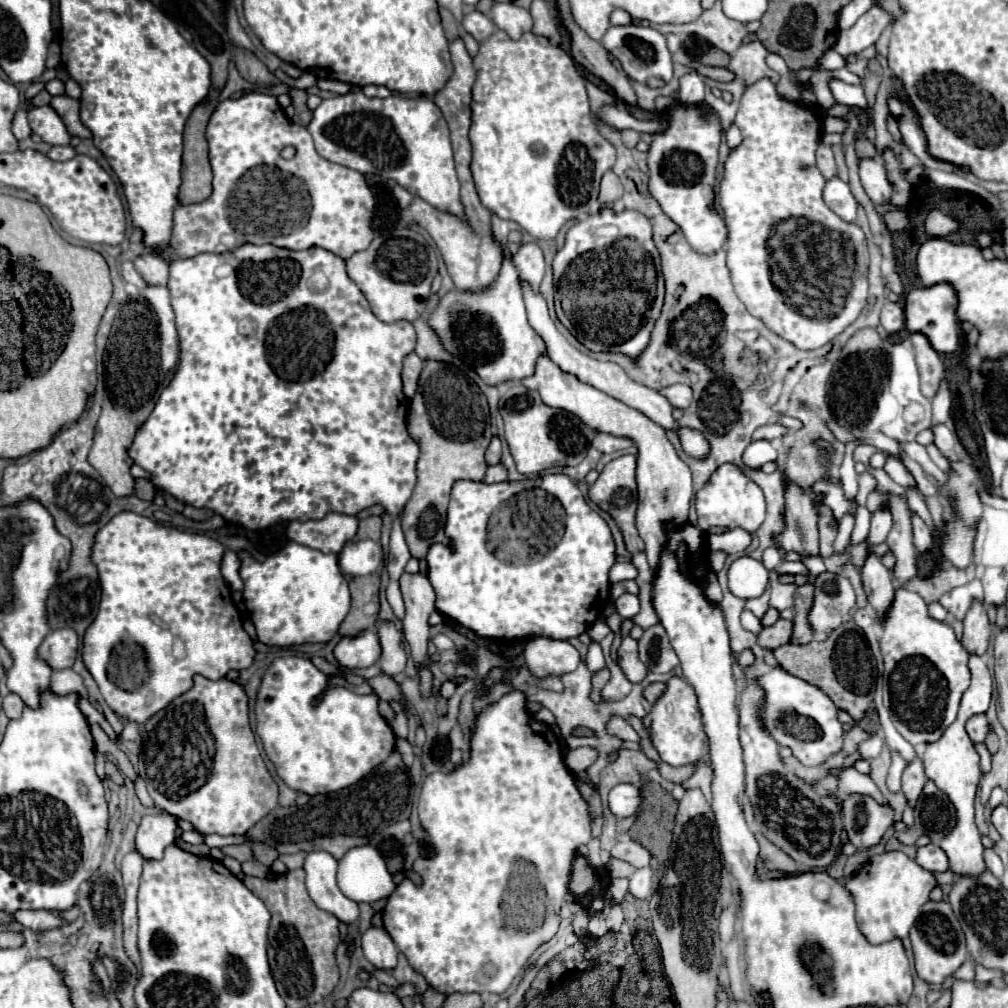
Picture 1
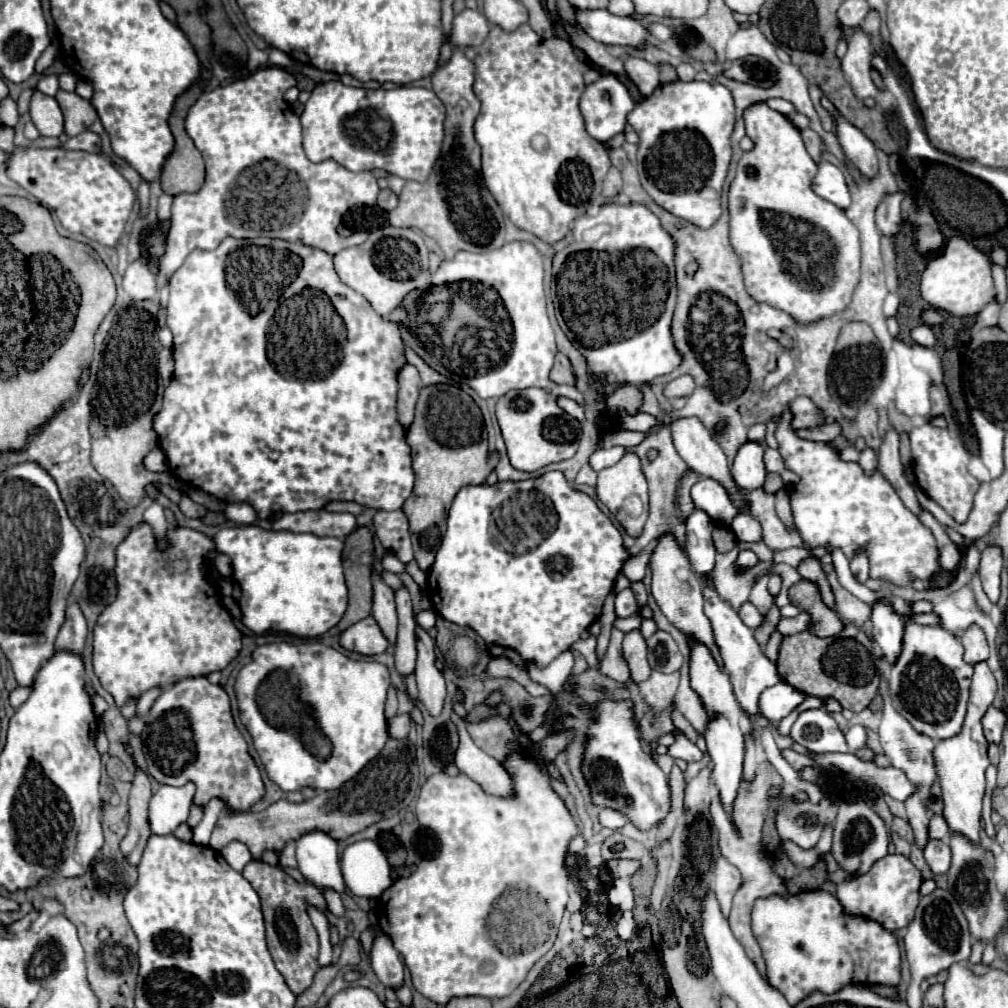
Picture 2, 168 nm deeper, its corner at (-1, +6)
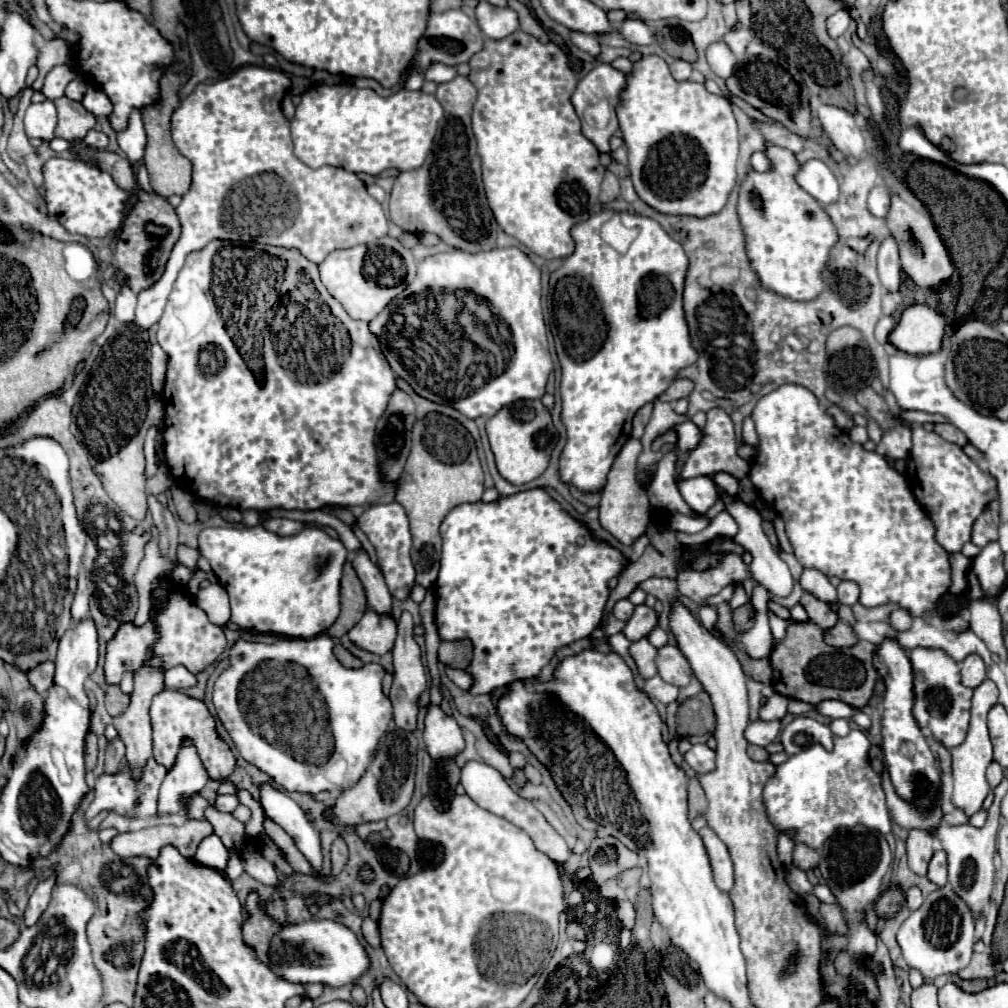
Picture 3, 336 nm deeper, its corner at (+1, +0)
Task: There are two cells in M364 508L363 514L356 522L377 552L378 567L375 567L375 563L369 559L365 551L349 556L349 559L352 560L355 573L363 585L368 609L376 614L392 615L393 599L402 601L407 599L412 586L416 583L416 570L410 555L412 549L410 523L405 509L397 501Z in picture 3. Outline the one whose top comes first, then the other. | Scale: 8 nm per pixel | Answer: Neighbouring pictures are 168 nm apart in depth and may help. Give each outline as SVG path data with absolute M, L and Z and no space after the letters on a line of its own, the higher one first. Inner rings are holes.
M397 501L364 508L361 517L356 520L357 526L367 535L369 542L373 544L375 552L377 552L378 568L391 595L403 601L409 597L412 586L416 583L416 570L410 555L412 535L407 513Z
M365 551L349 556L359 580L363 585L369 610L376 614L389 614L393 612L393 595L387 587L382 573L372 562Z

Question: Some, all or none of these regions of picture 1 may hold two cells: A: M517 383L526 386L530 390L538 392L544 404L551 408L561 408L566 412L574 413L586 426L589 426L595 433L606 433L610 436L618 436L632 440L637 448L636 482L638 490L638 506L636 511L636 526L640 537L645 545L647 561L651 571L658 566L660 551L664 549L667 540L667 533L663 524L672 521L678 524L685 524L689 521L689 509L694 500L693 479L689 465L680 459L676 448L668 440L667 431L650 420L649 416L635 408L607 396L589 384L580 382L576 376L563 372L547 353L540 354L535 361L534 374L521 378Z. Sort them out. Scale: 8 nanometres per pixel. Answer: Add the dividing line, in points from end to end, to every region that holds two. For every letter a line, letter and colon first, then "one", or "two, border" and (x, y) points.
A: one

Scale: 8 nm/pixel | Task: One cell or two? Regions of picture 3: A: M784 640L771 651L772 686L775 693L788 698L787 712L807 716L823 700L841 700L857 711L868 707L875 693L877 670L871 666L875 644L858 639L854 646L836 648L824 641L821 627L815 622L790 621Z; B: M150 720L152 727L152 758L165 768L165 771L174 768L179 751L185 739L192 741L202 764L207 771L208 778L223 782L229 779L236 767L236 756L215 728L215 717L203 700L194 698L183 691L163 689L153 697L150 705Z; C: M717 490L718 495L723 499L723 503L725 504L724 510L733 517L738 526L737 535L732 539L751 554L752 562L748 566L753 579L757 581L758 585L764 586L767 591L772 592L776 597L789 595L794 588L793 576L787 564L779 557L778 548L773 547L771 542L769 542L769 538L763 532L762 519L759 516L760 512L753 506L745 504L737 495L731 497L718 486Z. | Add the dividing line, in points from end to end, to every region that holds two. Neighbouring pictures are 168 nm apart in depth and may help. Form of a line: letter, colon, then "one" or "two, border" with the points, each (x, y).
A: two, border (788, 699), (792, 697), (798, 698), (814, 705)
B: one
C: one

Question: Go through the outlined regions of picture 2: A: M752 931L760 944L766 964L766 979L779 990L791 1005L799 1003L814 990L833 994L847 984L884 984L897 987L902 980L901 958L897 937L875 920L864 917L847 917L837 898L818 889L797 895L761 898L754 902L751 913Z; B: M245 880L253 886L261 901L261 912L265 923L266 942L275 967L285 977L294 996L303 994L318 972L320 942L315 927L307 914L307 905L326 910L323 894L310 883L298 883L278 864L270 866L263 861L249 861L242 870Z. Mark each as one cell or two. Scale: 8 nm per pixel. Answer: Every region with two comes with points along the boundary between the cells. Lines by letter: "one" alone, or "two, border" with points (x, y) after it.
A: one
B: one

